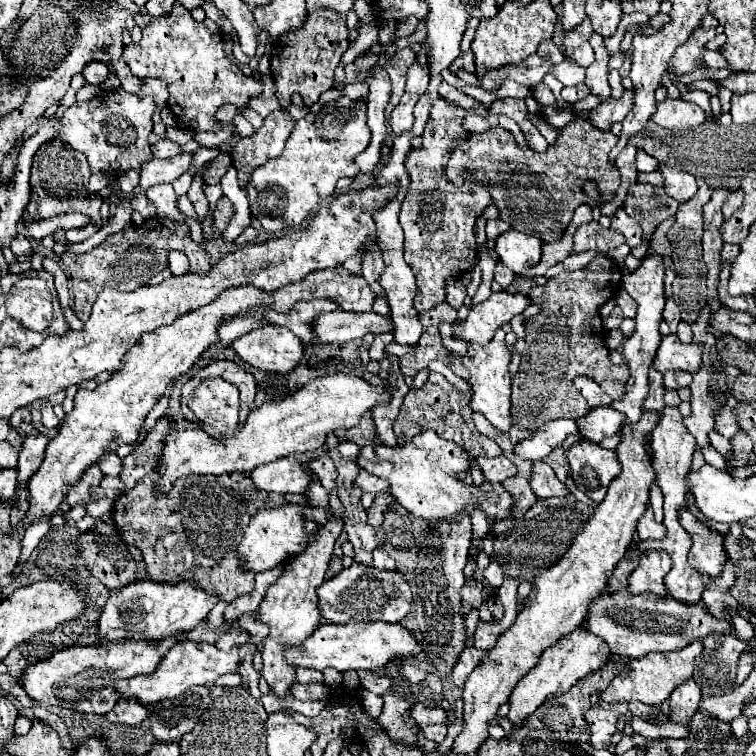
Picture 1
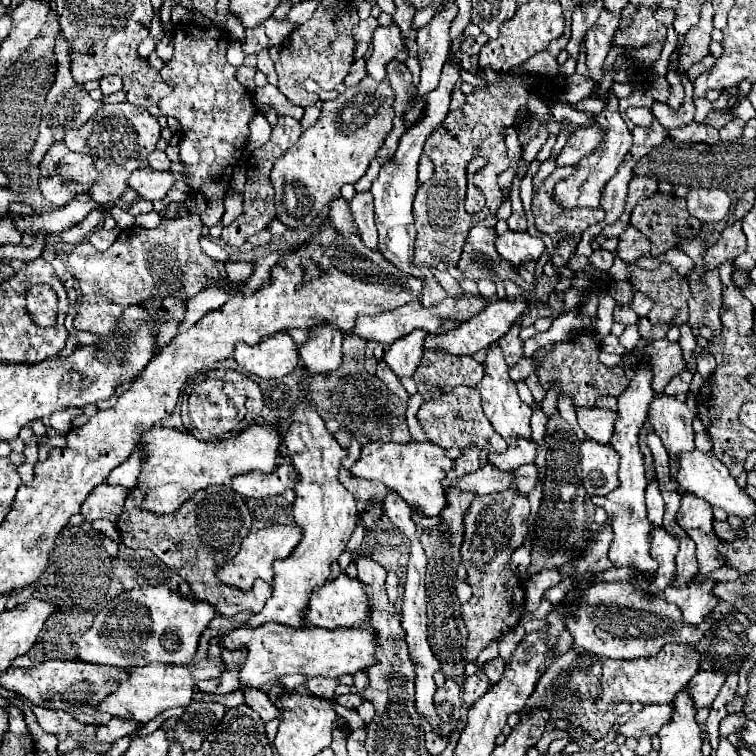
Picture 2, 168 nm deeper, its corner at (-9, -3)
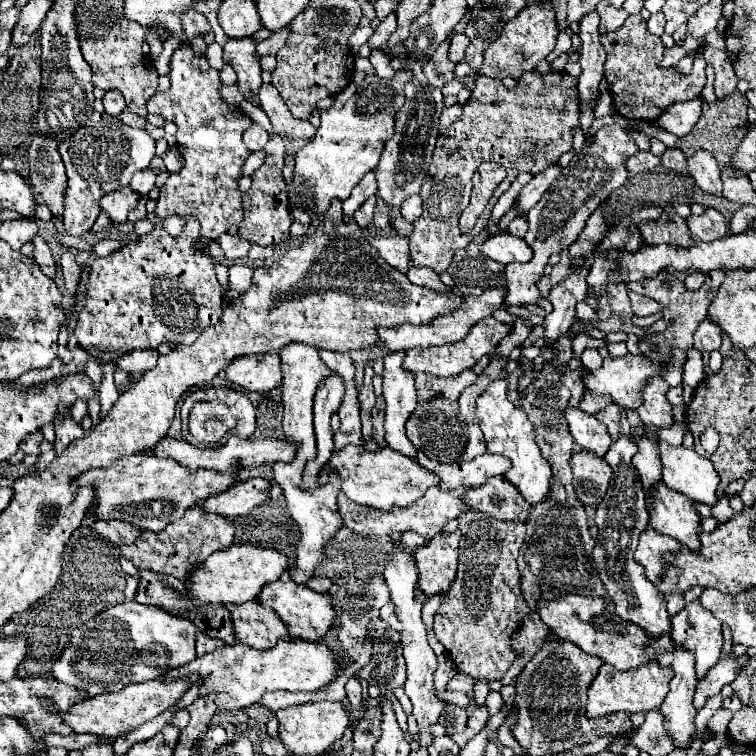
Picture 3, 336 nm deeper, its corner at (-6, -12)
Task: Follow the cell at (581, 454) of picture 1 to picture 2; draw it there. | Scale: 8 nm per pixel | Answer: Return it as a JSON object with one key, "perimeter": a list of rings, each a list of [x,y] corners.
{"perimeter":[[[585,439],[581,443],[581,481],[589,495],[607,495],[609,491],[613,491],[619,485],[617,471],[619,471],[619,455],[611,451],[611,445],[601,445],[595,443],[593,439]]]}

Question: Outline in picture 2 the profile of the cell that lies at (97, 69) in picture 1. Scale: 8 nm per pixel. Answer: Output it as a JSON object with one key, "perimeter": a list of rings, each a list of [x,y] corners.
{"perimeter":[[[107,75],[107,77],[99,79],[99,83],[101,83],[103,95],[111,95],[111,93],[115,93],[115,91],[121,89],[121,79],[115,77],[115,75]]]}

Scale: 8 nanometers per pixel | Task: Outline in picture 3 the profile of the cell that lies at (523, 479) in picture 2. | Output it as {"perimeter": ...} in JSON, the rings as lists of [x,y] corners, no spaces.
{"perimeter":[[[494,476],[476,488],[468,488],[464,504],[474,512],[484,512],[504,522],[526,522],[532,508],[504,476]]]}

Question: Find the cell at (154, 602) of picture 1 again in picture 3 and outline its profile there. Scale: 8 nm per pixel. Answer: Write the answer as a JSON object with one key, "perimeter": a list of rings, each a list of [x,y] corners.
{"perimeter":[[[124,600],[72,632],[72,640],[54,664],[52,678],[84,690],[88,698],[118,692],[128,684],[156,679],[176,666],[192,662],[196,658],[194,636],[196,626],[190,620],[176,618],[162,608]]]}

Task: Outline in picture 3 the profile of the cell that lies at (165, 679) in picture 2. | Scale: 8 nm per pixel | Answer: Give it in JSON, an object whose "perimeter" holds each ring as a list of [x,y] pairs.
{"perimeter":[[[158,678],[158,680],[150,680],[150,682],[142,682],[142,684],[128,684],[120,692],[102,694],[102,696],[88,698],[88,700],[74,704],[66,714],[62,714],[62,722],[66,726],[70,726],[76,734],[96,734],[96,736],[116,738],[116,736],[130,732],[130,730],[138,728],[140,724],[156,718],[166,708],[172,708],[190,686],[192,684],[182,678],[176,678],[176,680]]]}

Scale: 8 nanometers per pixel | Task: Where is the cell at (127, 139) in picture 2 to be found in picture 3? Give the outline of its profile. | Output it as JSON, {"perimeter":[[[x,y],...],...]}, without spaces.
{"perimeter":[[[92,112],[84,128],[60,144],[60,156],[66,164],[68,176],[68,188],[64,194],[64,228],[72,236],[82,236],[94,226],[100,214],[100,196],[120,186],[120,172],[148,168],[154,158],[154,138],[150,138],[146,130],[136,130],[122,124],[118,118],[100,118],[100,112]]]}

